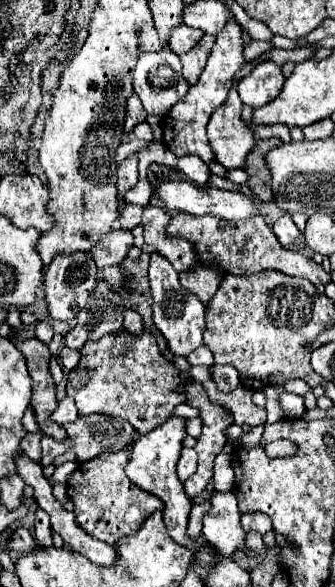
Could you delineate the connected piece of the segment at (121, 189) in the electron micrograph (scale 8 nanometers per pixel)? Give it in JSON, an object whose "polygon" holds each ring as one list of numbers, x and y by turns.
{"polygon":[[130,155,118,165,118,209,120,213,122,213,122,207,126,207,126,201,124,201,126,191,138,183,136,165,138,165,138,155]]}

